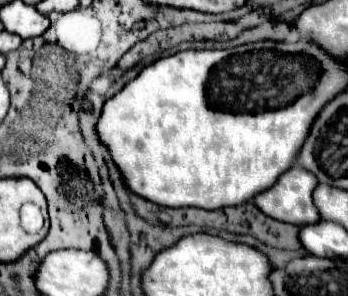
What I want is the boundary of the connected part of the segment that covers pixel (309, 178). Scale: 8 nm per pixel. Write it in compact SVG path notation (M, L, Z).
M294 164L276 180L272 188L254 196L254 206L280 222L296 226L314 224L320 220L310 198L316 184L318 180L308 170L300 170L300 166Z

